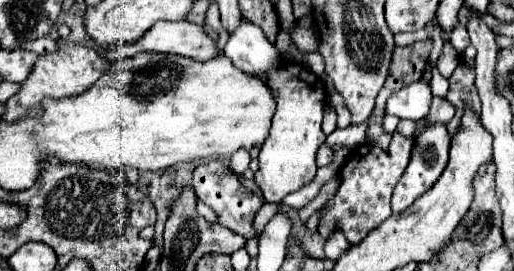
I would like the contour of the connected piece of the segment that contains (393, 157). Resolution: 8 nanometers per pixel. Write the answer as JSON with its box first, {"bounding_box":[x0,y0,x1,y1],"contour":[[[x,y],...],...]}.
{"bounding_box":[318,132,415,244],"contour":[[[397,132],[392,135],[388,150],[382,150],[374,144],[360,144],[352,150],[350,158],[340,170],[340,188],[336,196],[328,202],[330,210],[324,212],[322,222],[318,226],[318,232],[322,234],[322,238],[328,238],[338,224],[346,240],[350,244],[358,244],[360,240],[366,238],[370,230],[380,226],[392,214],[392,208],[390,208],[392,190],[406,170],[415,138],[415,136],[402,136]]]}

